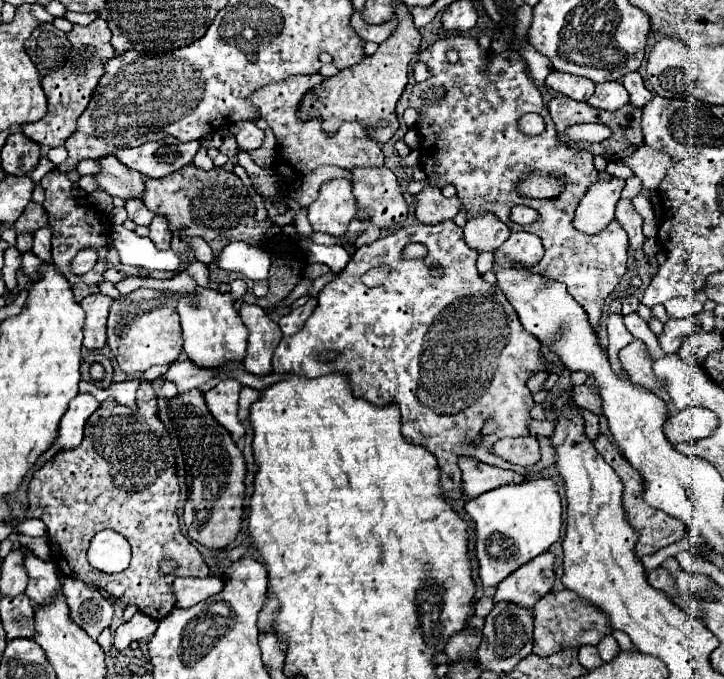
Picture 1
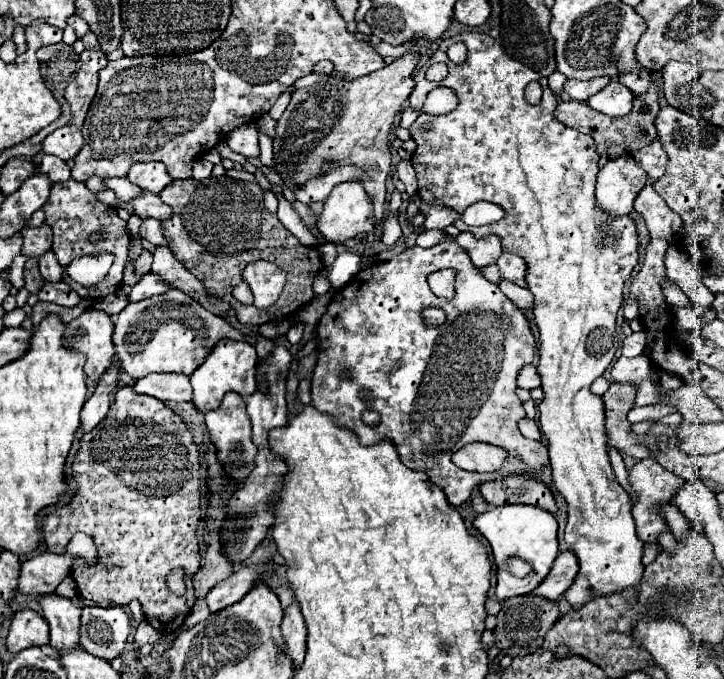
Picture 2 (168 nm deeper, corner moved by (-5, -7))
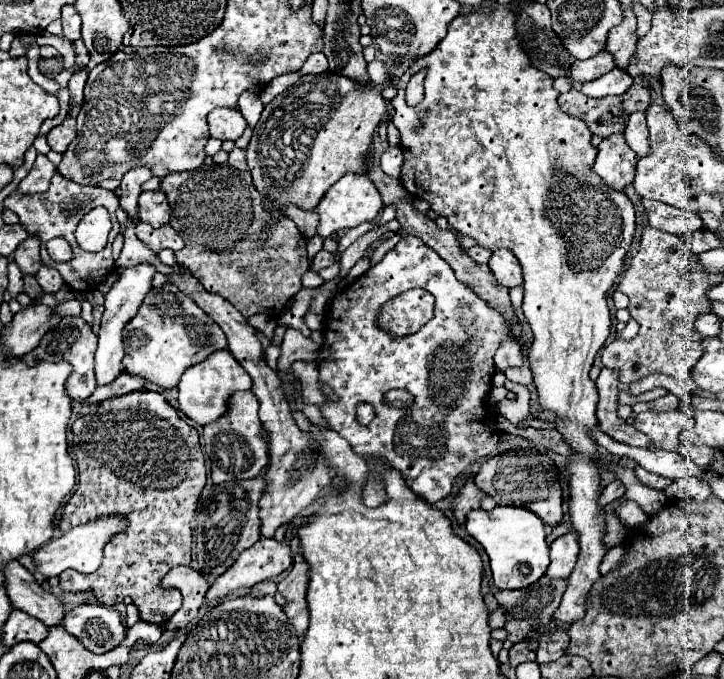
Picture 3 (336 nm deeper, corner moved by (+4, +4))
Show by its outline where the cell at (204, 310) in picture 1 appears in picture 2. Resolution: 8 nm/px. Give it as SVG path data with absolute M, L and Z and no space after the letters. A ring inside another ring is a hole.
M221 340L215 350L205 358L205 362L191 374L191 386L193 386L193 406L197 412L205 414L215 410L223 396L227 392L237 392L241 396L249 396L255 392L255 364L257 364L257 352L247 342L233 342L233 340Z

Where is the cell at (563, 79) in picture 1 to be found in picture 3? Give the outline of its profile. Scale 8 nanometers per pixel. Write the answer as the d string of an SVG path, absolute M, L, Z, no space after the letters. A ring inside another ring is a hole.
M604 51L596 57L586 59L586 61L576 61L570 67L570 81L588 83L588 81L594 81L594 79L602 77L610 69L614 69L614 61L612 61L612 55L608 51Z

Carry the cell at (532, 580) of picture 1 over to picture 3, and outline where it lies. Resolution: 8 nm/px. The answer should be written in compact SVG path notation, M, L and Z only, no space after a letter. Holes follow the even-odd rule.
M566 533L558 537L550 545L550 567L546 575L550 579L566 579L576 563L578 557L578 537L576 533Z

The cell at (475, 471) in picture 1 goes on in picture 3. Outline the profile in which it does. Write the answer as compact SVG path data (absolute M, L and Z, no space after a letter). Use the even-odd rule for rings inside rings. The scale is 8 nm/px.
M516 451L516 455L504 453L498 457L492 457L480 467L474 481L498 505L516 505L516 507L532 509L532 513L536 513L548 525L556 525L562 521L564 513L562 513L560 485L556 479L554 463L544 453Z

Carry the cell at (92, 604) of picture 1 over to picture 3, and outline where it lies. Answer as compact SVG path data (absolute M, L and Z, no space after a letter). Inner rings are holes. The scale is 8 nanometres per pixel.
M102 603L74 607L64 617L64 627L92 653L106 653L114 649L126 635L120 611Z

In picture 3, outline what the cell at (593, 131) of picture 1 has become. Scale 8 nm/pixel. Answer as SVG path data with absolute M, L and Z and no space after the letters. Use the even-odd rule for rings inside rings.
M512 5L490 9L480 7L468 15L458 15L448 25L448 33L436 45L436 49L424 57L418 57L396 81L396 89L398 95L392 99L396 113L392 123L396 123L400 131L400 145L404 149L400 177L404 189L410 195L428 201L432 209L444 215L458 233L474 237L478 245L492 251L506 247L522 265L522 309L534 335L528 351L528 367L534 375L540 411L554 413L554 427L572 449L572 455L566 463L570 485L568 513L570 523L578 533L580 555L574 571L568 577L562 603L554 613L554 619L572 623L584 615L590 581L600 577L602 555L608 551L604 545L606 511L598 503L602 495L600 467L594 457L594 453L598 453L598 443L590 435L594 429L598 429L598 389L588 377L588 371L596 353L610 337L612 321L606 295L612 289L616 277L622 273L624 259L632 249L636 227L634 207L624 193L608 189L592 171L596 157L596 149L590 145L592 133L584 121L568 117L560 111L556 103L558 91L552 87L552 79L538 69L532 69L528 57L524 57L516 41ZM422 67L428 67L424 81L426 95L422 103L410 107L406 103L404 91L408 79ZM422 109L430 113L424 123L418 123L416 113Z

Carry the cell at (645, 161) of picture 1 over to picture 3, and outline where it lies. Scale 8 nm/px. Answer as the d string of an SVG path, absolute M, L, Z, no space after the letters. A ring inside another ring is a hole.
M634 113L630 115L628 127L624 131L626 143L628 147L638 155L644 157L650 153L650 133L648 133L648 123L646 123L646 115L644 113Z

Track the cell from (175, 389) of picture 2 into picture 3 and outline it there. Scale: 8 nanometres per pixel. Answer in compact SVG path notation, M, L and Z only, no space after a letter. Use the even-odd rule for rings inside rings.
M120 373L116 377L116 381L112 381L110 385L104 385L104 387L98 387L92 397L88 399L90 403L102 403L104 399L110 399L110 397L116 397L116 395L124 395L124 393L130 393L130 391L142 391L146 387L146 379L140 377L140 375L130 375L130 373Z

